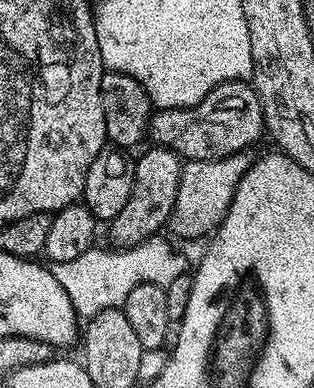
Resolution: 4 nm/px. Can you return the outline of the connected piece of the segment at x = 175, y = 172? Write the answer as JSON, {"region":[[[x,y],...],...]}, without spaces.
{"region":[[[149,146],[149,149],[142,154],[141,157],[136,157],[133,169],[135,170],[135,182],[133,183],[133,189],[131,190],[131,198],[127,198],[127,206],[123,206],[123,210],[119,210],[119,214],[115,214],[113,220],[108,221],[107,228],[109,228],[109,236],[114,240],[112,243],[116,245],[118,249],[130,248],[131,246],[139,246],[139,242],[144,240],[150,240],[152,236],[158,235],[162,231],[161,227],[164,229],[168,225],[169,218],[173,214],[173,207],[175,206],[175,196],[179,194],[179,178],[181,177],[181,166],[182,166],[181,157],[175,155],[173,151],[169,148],[163,148],[160,146]]]}

